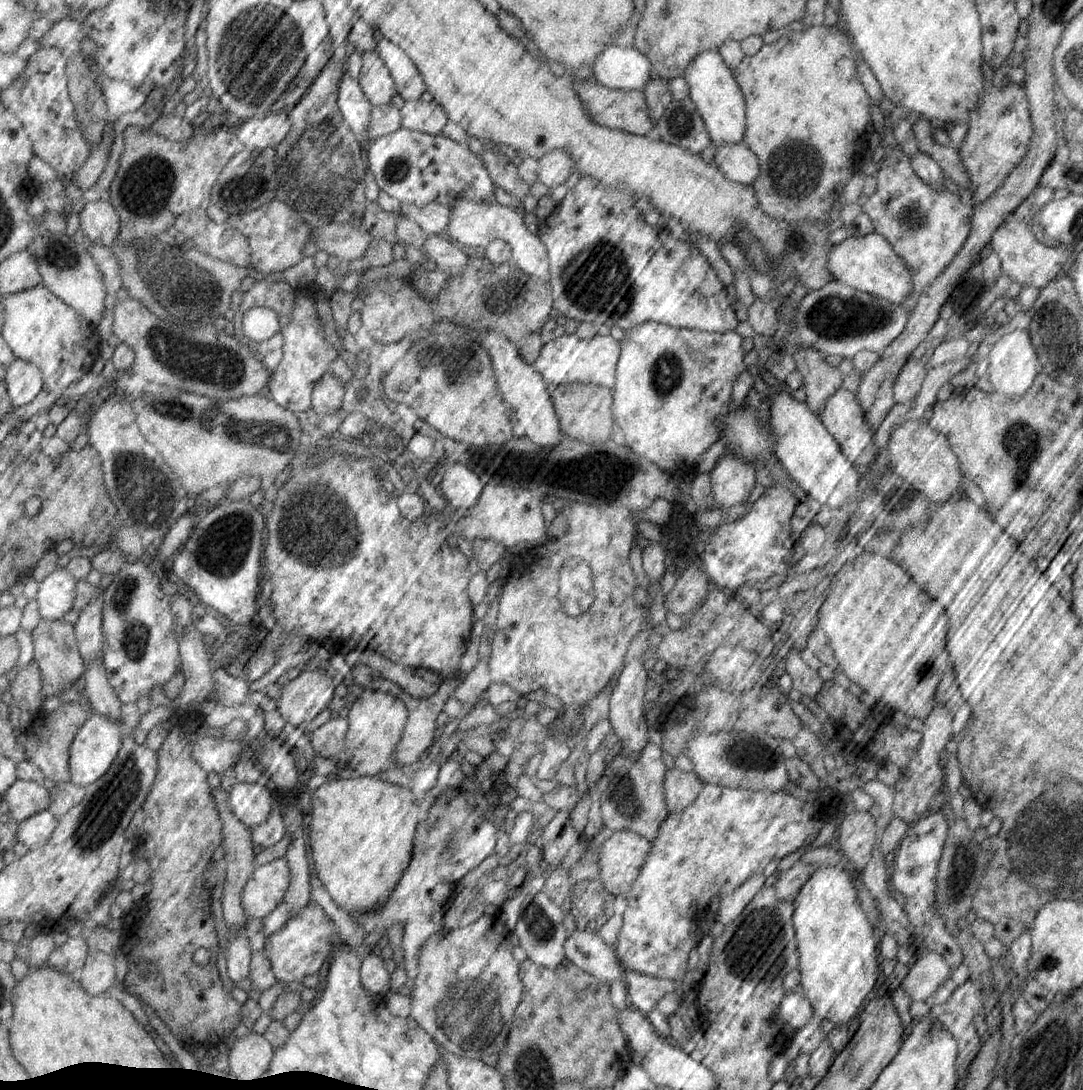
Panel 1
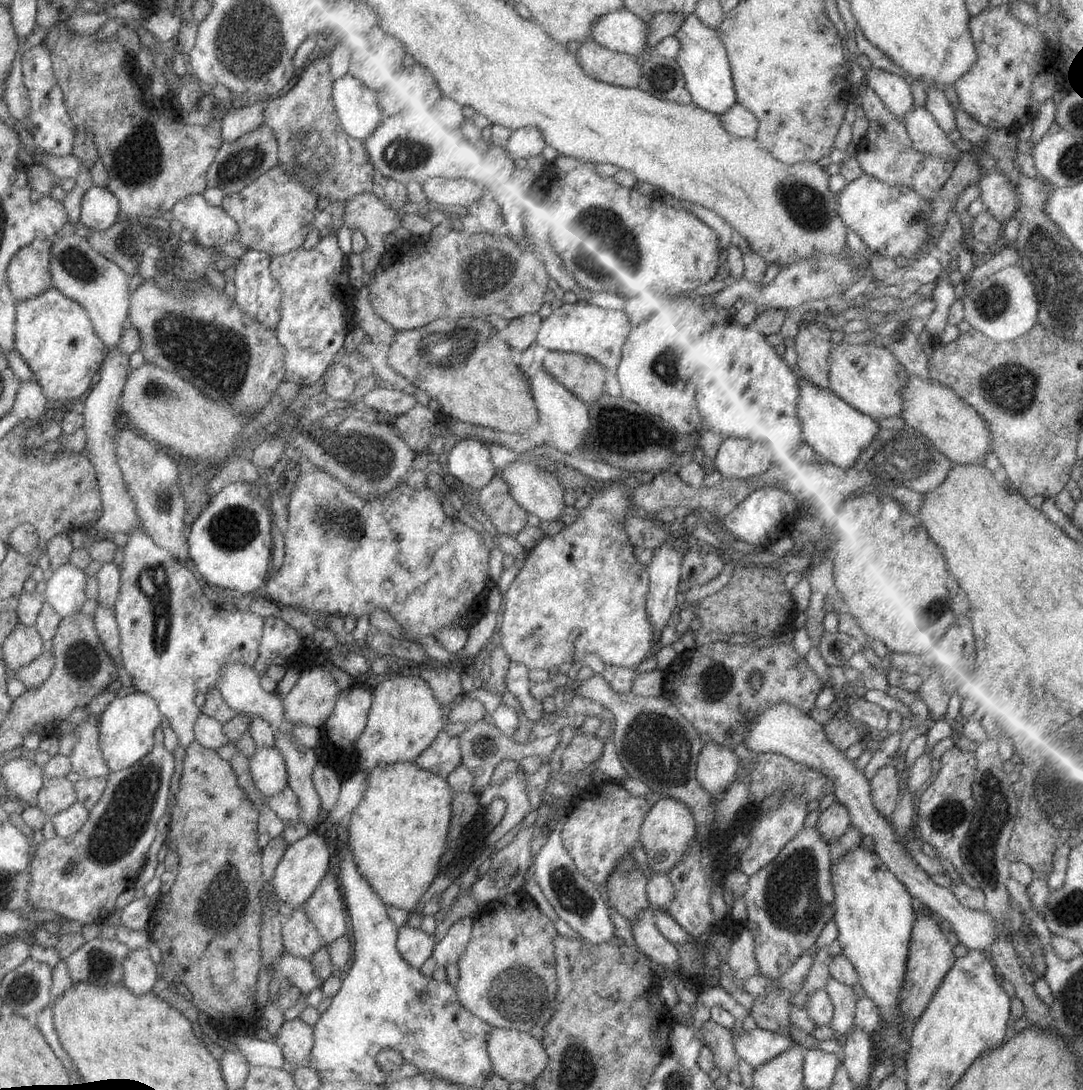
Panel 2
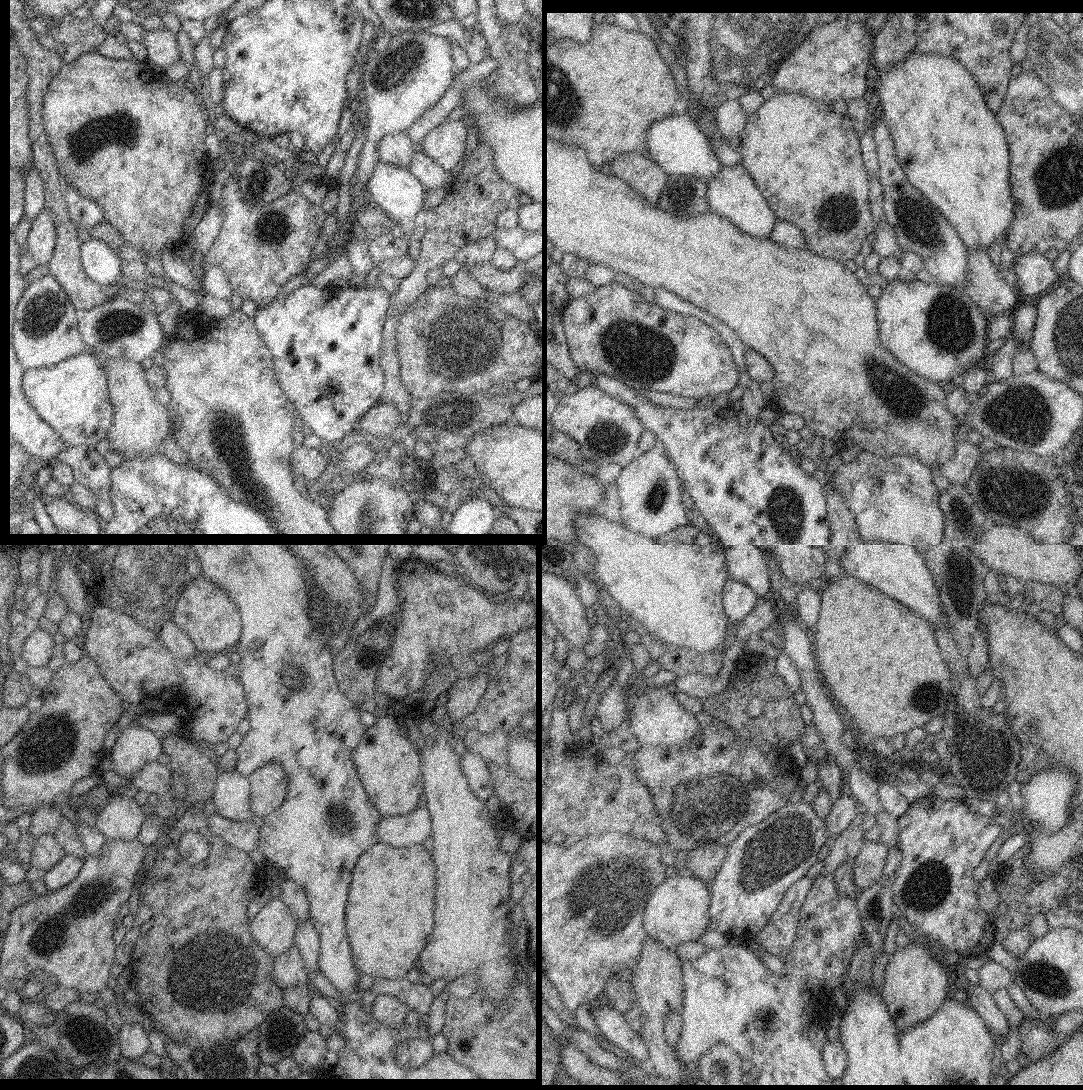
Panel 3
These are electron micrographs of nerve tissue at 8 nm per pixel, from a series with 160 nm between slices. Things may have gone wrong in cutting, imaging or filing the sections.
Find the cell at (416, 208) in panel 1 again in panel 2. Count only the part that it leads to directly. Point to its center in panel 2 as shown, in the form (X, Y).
(444, 191)

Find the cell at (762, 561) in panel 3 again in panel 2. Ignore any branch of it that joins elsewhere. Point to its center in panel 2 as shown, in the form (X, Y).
(736, 460)

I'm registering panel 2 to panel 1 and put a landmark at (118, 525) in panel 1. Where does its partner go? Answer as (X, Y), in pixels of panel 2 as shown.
(133, 514)

